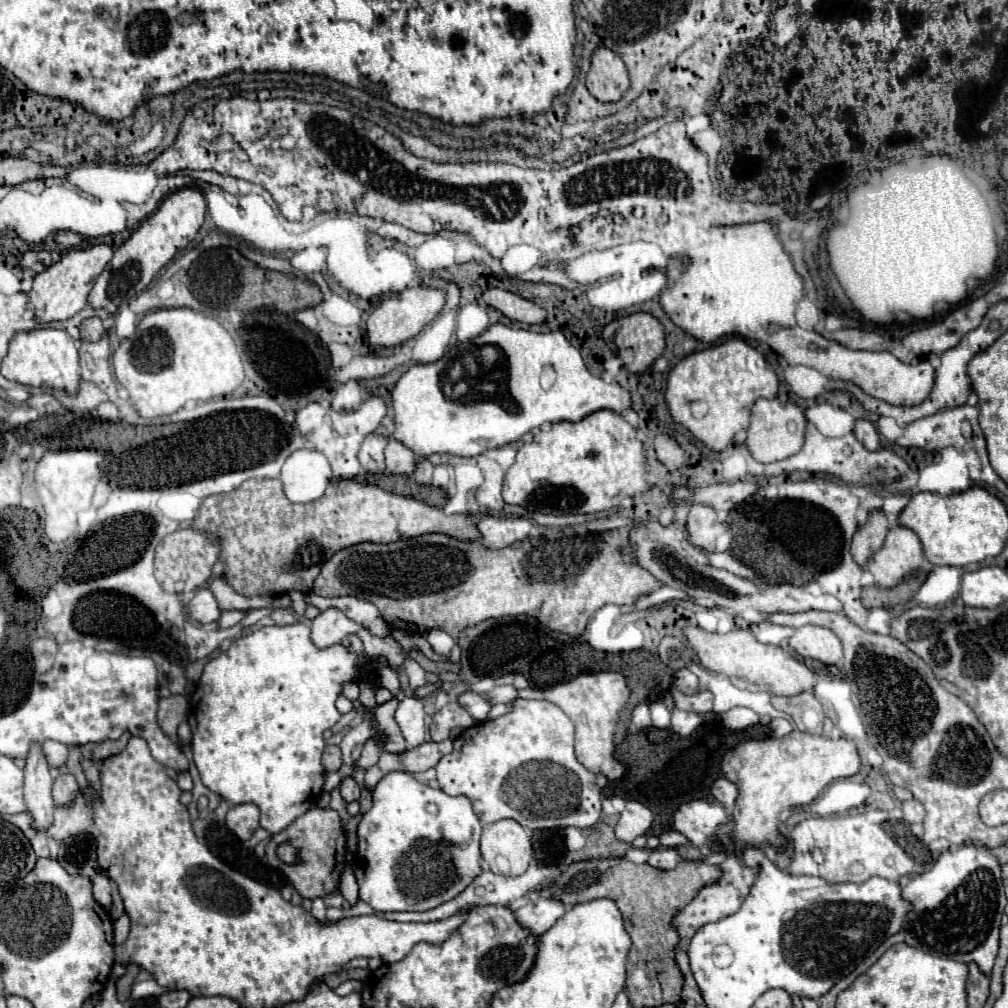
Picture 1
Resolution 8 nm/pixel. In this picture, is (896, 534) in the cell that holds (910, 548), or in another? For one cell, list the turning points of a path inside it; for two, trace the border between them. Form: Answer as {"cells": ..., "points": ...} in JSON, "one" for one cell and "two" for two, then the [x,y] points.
{"cells":"one","points":[[903,540]]}

